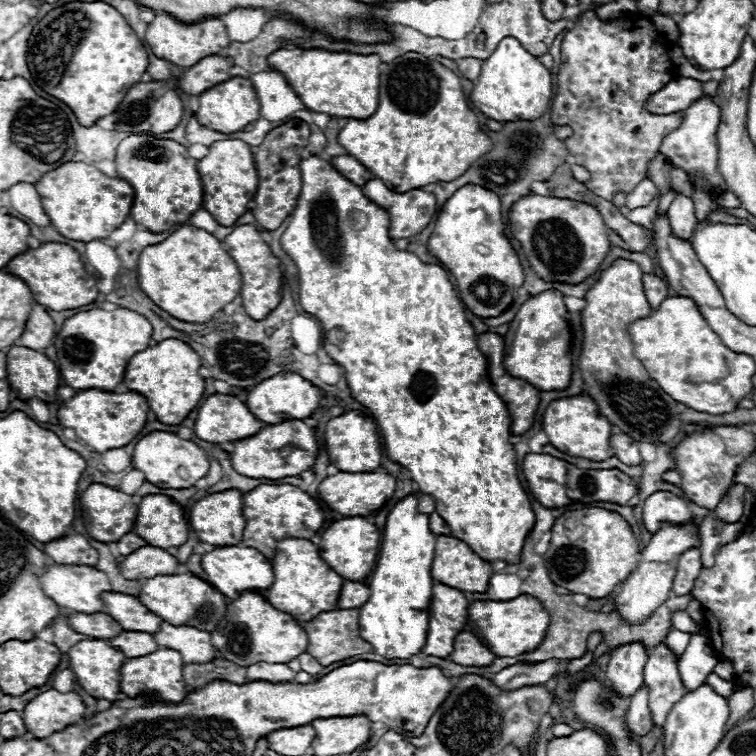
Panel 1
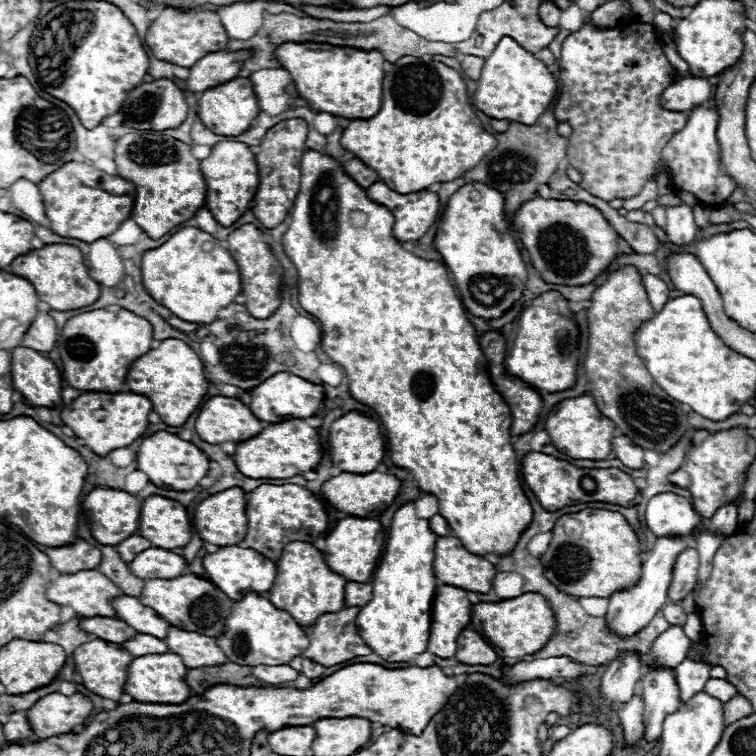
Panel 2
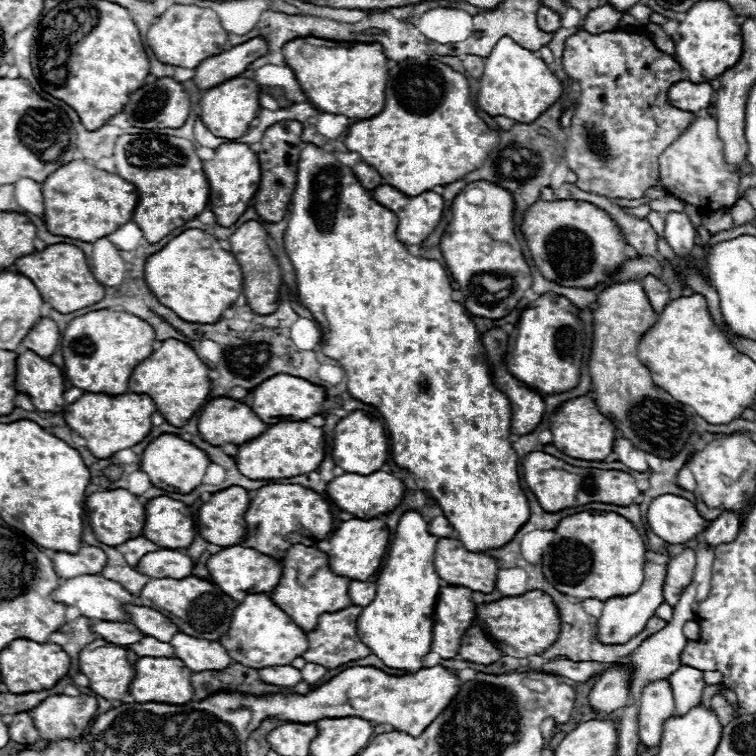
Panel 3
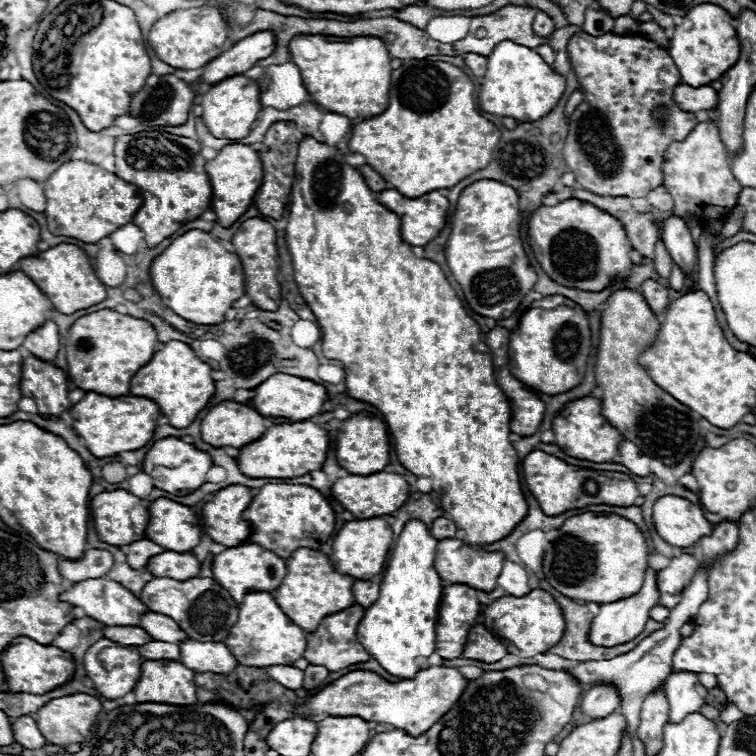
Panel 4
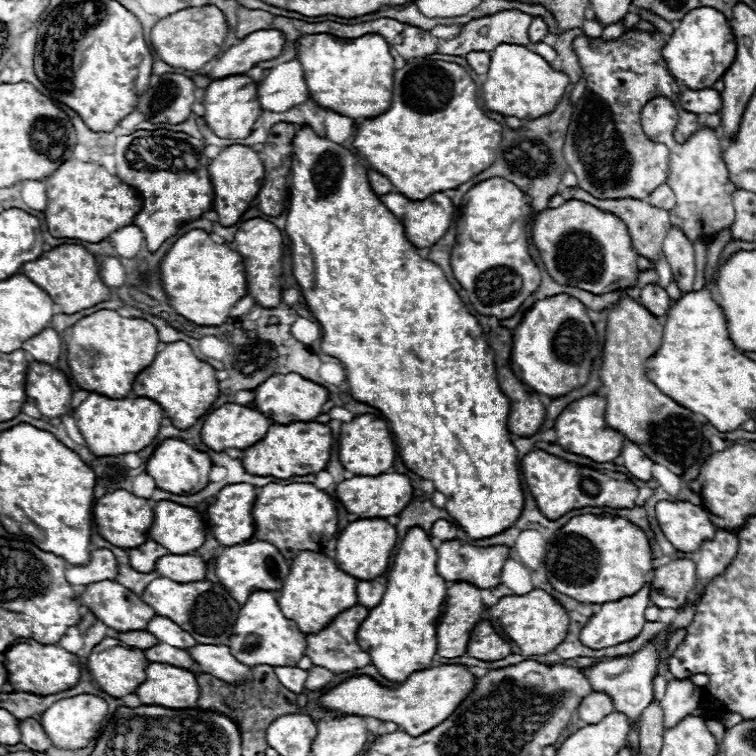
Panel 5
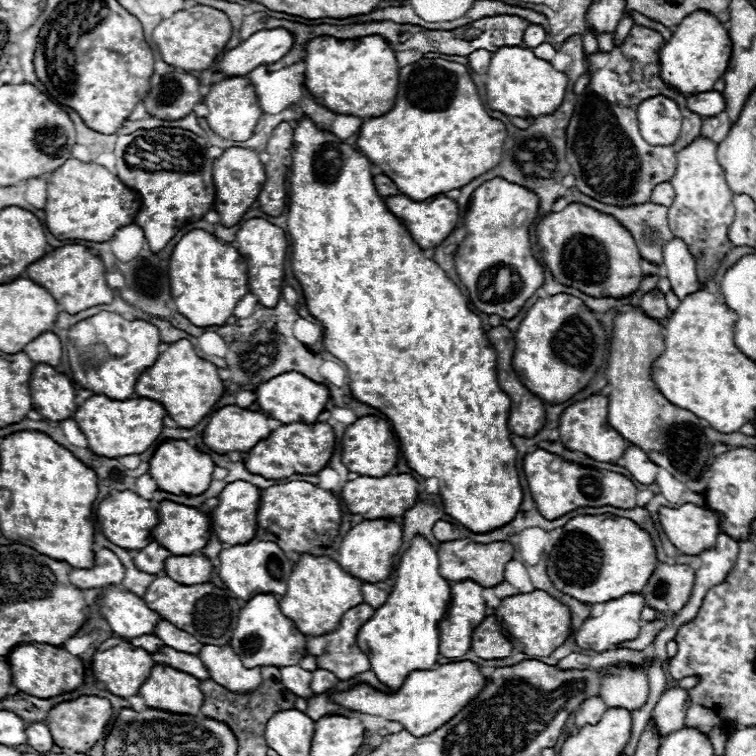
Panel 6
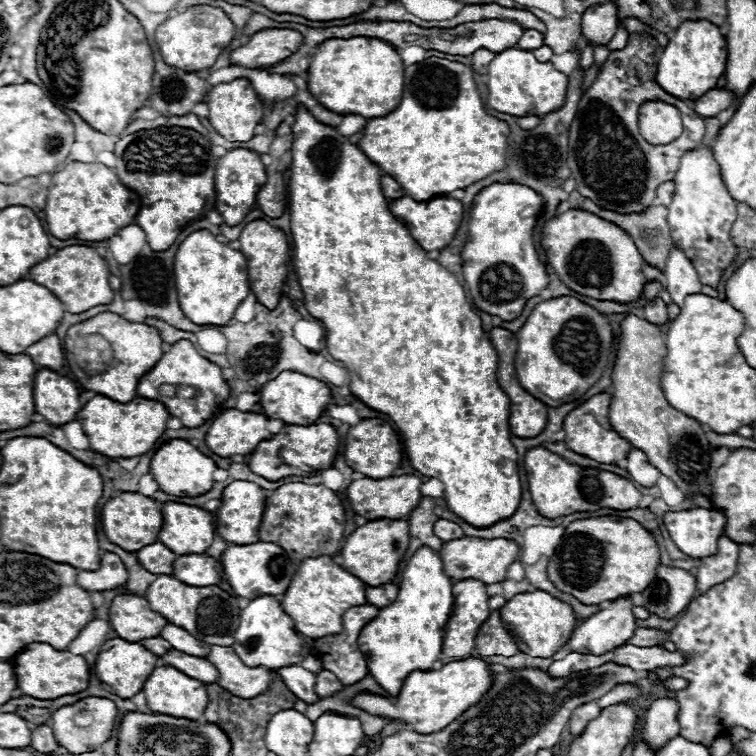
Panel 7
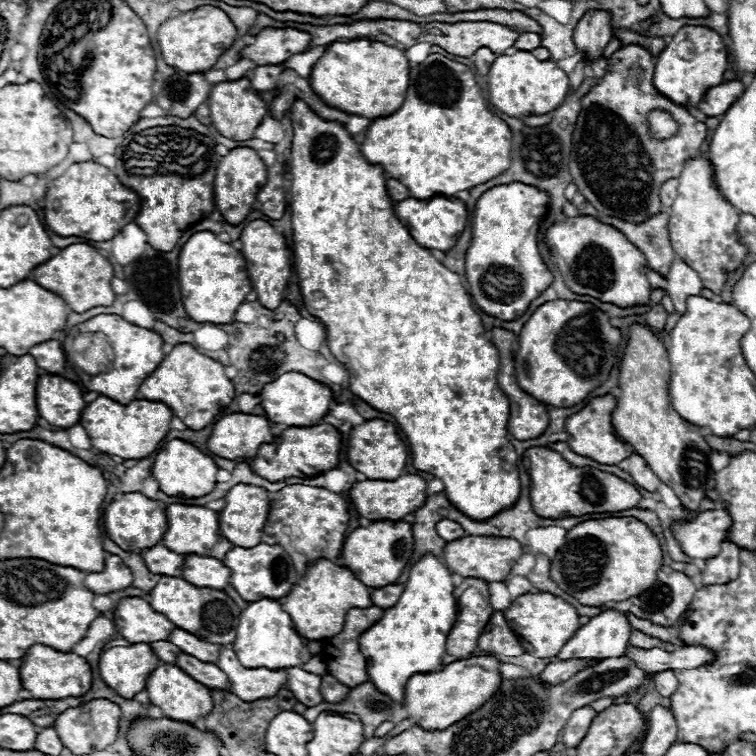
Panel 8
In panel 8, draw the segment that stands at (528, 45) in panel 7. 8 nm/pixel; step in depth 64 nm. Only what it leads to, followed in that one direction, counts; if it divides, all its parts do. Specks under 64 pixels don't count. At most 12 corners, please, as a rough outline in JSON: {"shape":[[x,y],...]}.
{"shape":[[522,32],[514,42],[516,50],[534,50],[540,46],[540,36]]}

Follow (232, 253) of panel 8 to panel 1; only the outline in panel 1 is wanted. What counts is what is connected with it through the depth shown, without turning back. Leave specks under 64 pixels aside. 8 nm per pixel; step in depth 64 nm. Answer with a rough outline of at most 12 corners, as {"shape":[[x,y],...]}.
{"shape":[[180,224],[140,252],[138,284],[204,324],[240,294],[220,240]]}

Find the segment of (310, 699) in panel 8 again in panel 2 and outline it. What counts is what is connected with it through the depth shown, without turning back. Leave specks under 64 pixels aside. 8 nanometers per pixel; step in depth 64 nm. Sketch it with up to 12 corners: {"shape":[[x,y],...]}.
{"shape":[[288,664],[252,666],[252,676],[268,684],[288,684],[298,672]]}

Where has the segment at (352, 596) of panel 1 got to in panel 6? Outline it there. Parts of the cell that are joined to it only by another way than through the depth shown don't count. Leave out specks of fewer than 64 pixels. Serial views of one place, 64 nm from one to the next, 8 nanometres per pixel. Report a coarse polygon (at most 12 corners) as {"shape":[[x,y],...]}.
{"shape":[[364,582],[364,602],[378,608],[386,602],[390,582]]}

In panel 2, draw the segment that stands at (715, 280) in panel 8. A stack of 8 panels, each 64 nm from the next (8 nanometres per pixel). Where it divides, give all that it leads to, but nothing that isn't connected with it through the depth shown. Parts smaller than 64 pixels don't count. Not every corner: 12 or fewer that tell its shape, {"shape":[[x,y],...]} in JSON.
{"shape":[[696,106],[662,148],[672,180],[718,206],[734,190],[720,166],[716,108]]}

